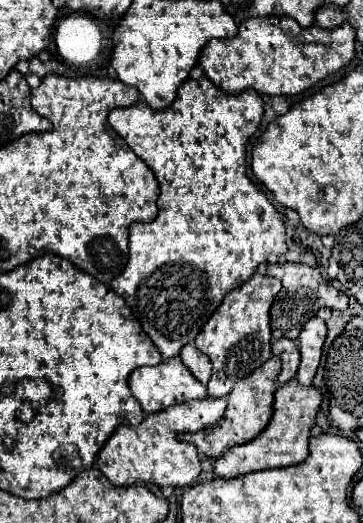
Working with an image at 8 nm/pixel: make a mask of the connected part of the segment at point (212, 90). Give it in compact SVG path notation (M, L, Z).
M188 78L174 104L166 110L152 110L148 104L138 102L130 108L112 110L108 116L114 132L152 168L160 184L158 216L150 224L130 228L130 260L110 286L126 300L164 358L178 356L182 346L194 342L222 298L244 284L270 254L280 256L286 252L282 216L246 176L246 144L258 130L262 116L264 102L254 90L234 96L216 88L208 78Z

